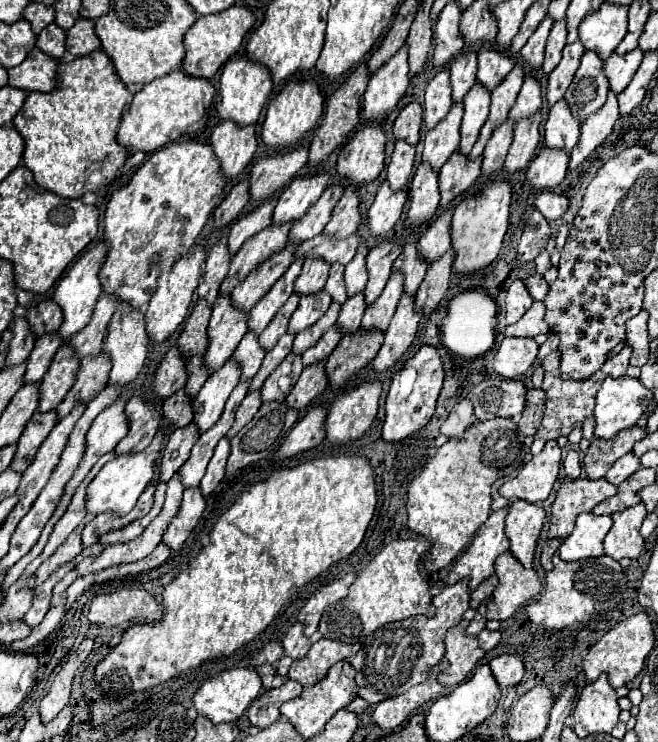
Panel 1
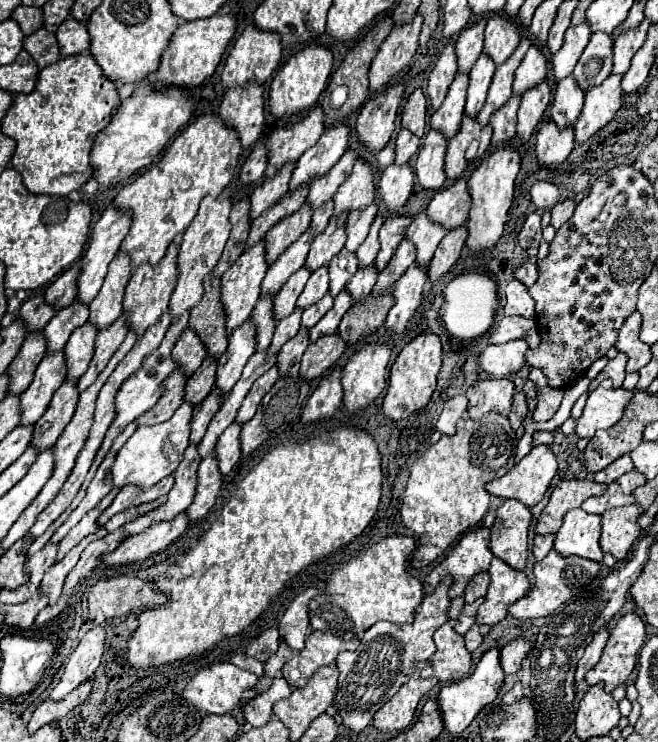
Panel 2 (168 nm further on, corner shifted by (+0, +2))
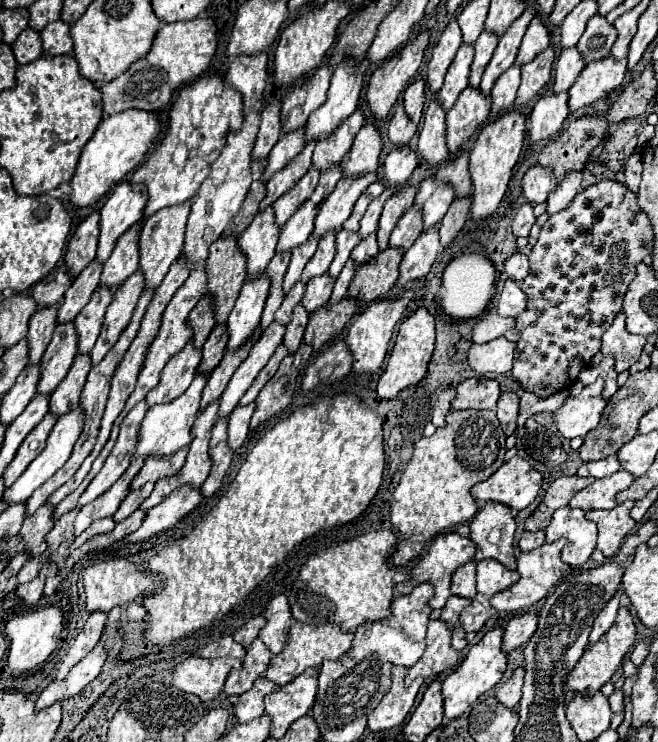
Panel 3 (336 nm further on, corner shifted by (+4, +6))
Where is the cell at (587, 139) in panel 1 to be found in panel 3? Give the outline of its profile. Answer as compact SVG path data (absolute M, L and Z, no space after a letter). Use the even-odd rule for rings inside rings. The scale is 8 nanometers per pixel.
M612 56L588 64L568 92L570 110L578 112L600 98L608 98L610 92L614 92L622 84L624 74L626 60L612 60Z

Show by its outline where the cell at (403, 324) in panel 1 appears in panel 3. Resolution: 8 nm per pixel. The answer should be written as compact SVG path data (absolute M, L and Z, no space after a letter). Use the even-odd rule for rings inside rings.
M432 228L432 232L422 232L420 238L412 244L412 248L408 252L404 252L396 288L404 290L410 280L424 278L430 272L430 268L438 256L438 250L440 250L438 228Z

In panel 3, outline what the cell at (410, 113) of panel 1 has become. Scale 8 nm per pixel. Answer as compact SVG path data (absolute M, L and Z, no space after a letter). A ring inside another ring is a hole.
M418 78L418 80L414 80L408 88L406 88L406 92L404 92L404 110L406 110L406 114L408 114L408 118L414 122L414 124L418 124L420 122L420 116L422 116L422 110L424 110L424 102L426 102L426 98L424 98L424 80L422 78Z

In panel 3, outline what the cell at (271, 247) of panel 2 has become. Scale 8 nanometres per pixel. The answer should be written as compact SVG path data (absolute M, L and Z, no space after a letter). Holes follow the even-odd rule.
M310 168L308 176L304 176L304 180L300 180L300 184L296 184L296 188L292 192L288 192L288 196L280 196L280 200L276 200L276 204L272 204L278 228L282 228L288 222L288 218L314 194L318 176L320 176L320 172L316 172L316 168Z

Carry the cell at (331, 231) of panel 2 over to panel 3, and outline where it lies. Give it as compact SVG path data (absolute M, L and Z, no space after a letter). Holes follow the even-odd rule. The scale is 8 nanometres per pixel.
M376 174L364 176L364 180L340 180L340 184L334 188L332 196L328 196L324 200L324 204L316 216L312 236L320 240L328 232L340 232L352 212L354 202L374 180L376 180Z

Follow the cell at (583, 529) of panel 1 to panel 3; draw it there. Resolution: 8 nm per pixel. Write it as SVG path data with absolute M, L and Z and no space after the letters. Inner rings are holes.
M558 508L546 528L546 542L566 538L570 544L562 550L562 560L574 568L584 566L596 550L596 524L586 520L584 510Z

